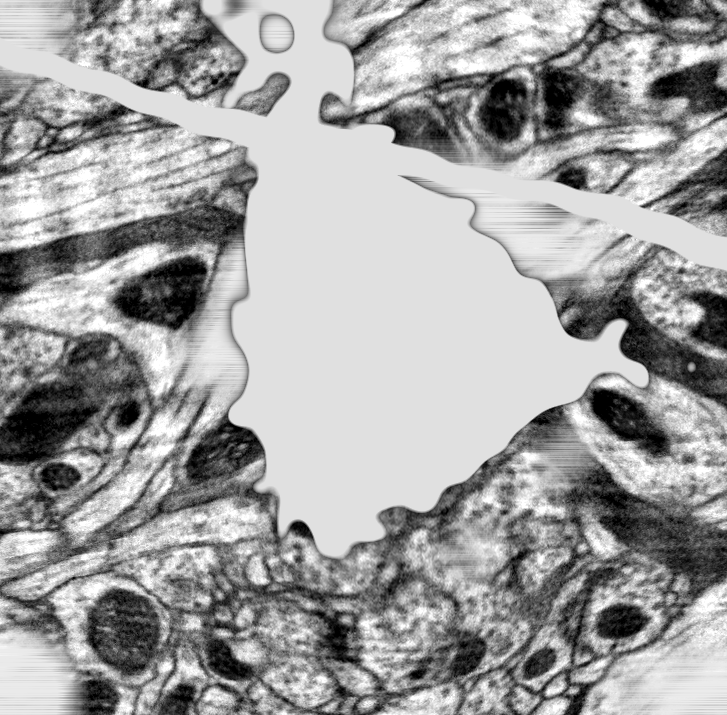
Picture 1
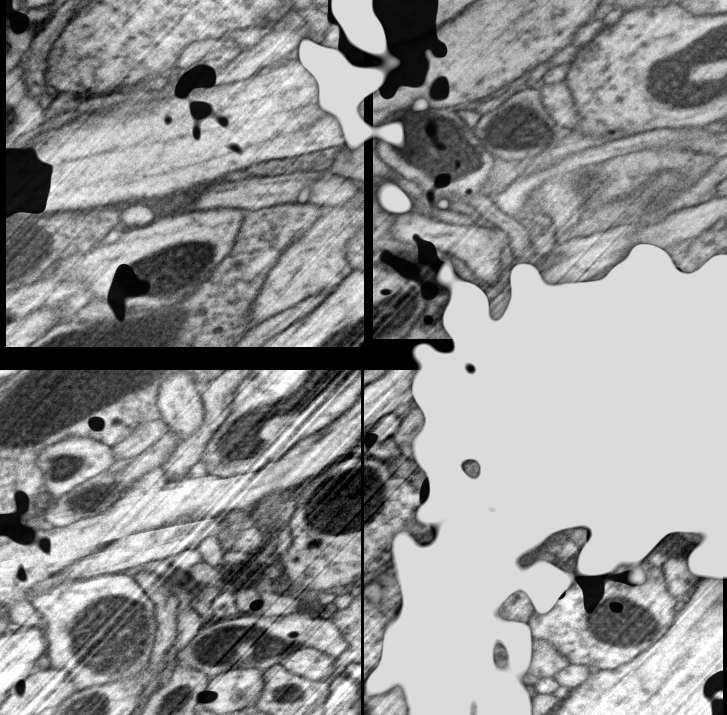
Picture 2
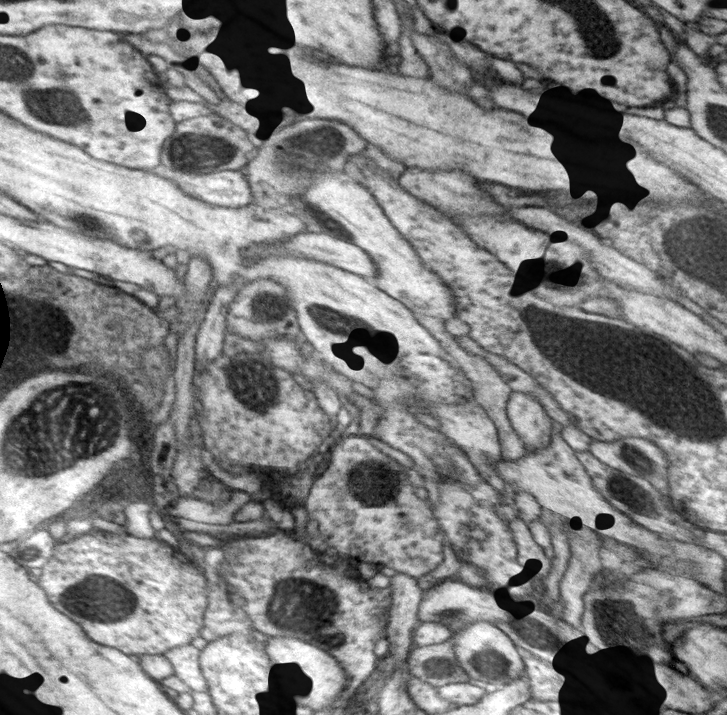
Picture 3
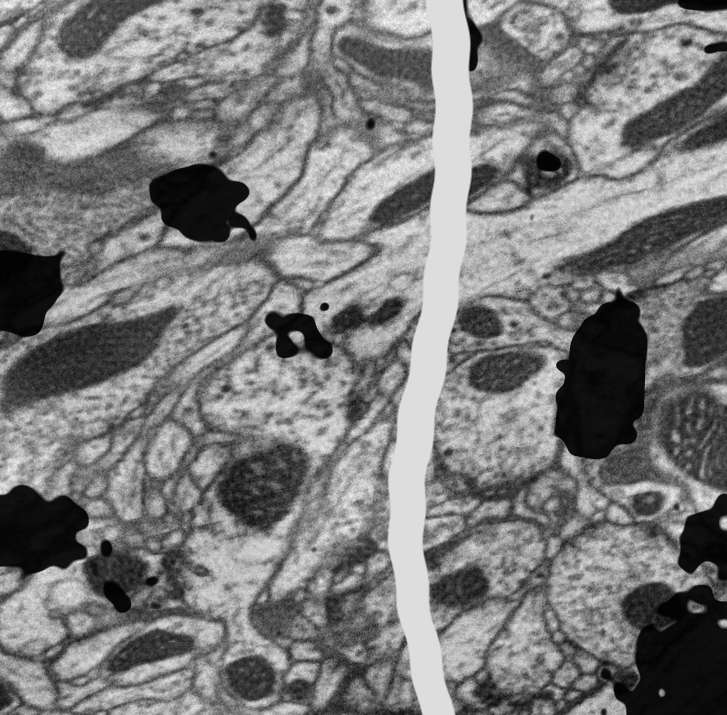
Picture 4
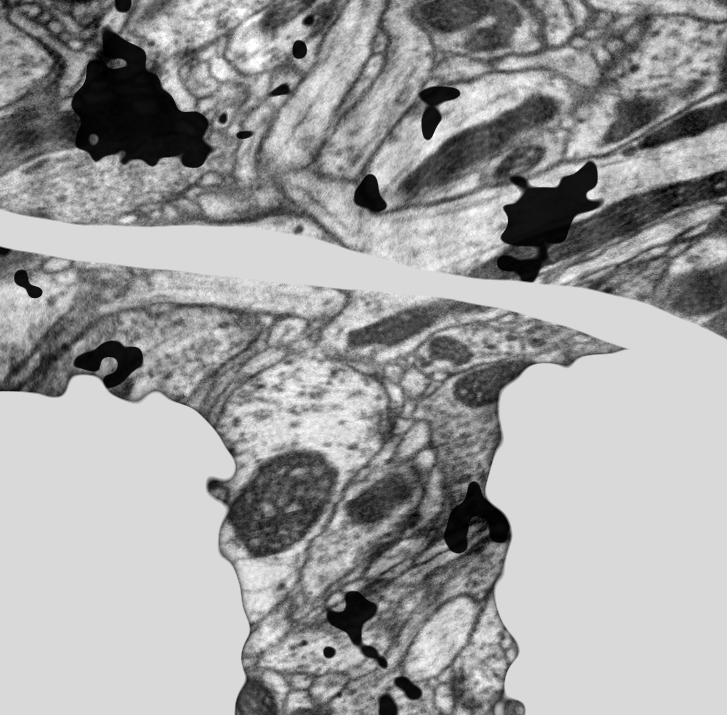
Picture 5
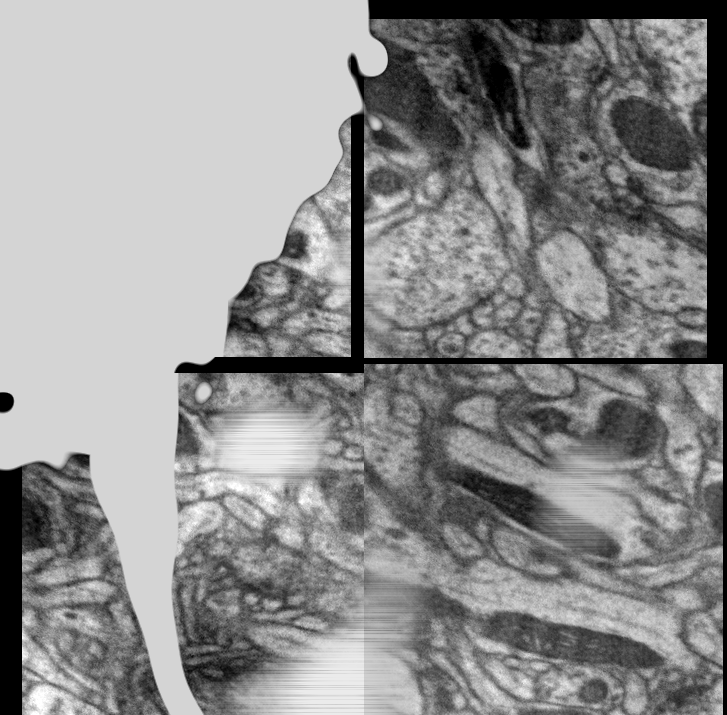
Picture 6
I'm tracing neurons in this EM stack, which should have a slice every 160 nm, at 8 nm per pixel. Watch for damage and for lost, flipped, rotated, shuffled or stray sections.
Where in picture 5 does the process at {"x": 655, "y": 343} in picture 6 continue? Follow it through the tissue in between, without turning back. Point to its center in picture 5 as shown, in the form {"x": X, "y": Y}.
{"x": 364, "y": 705}

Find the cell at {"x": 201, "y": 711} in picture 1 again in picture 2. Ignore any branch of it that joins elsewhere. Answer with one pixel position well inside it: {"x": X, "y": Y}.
{"x": 240, "y": 688}

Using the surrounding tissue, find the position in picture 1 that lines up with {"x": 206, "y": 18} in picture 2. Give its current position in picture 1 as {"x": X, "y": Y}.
{"x": 196, "y": 27}

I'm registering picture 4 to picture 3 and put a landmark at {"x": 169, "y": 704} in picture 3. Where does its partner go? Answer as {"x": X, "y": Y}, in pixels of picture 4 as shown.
{"x": 580, "y": 702}

